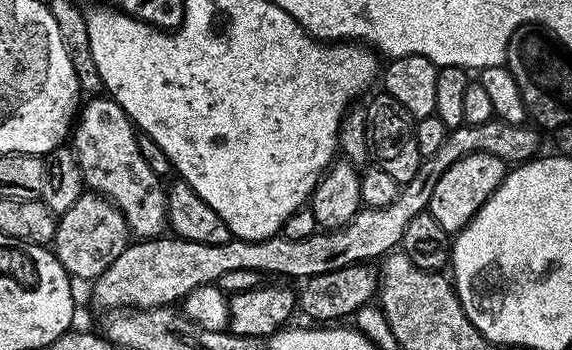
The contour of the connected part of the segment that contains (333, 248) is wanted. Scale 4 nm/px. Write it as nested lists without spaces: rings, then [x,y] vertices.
[[[498,119],[477,123],[476,125],[461,124],[455,129],[448,129],[445,135],[445,143],[441,143],[441,148],[433,155],[420,160],[417,167],[417,175],[413,175],[411,182],[400,188],[397,199],[393,199],[393,203],[389,203],[389,207],[381,207],[380,209],[364,207],[359,210],[356,217],[349,219],[349,223],[345,223],[343,229],[316,231],[313,235],[309,235],[309,239],[285,239],[281,235],[276,235],[266,237],[260,241],[232,239],[216,245],[193,243],[192,241],[186,241],[183,237],[174,235],[160,235],[158,237],[132,240],[125,247],[125,251],[121,251],[121,255],[117,255],[117,259],[113,259],[113,263],[109,263],[109,267],[105,267],[103,274],[95,278],[90,286],[90,289],[92,288],[91,301],[97,308],[111,309],[110,311],[161,309],[182,302],[183,298],[187,297],[197,287],[218,283],[221,275],[225,275],[228,271],[253,271],[260,275],[268,273],[271,276],[268,278],[271,279],[287,279],[283,277],[306,279],[317,275],[325,275],[329,271],[337,271],[341,267],[378,262],[386,257],[388,253],[398,250],[402,246],[403,236],[406,228],[409,227],[409,222],[416,215],[427,212],[429,199],[433,199],[433,190],[437,188],[437,179],[441,179],[441,175],[445,175],[445,171],[449,171],[449,167],[453,167],[453,163],[457,163],[457,159],[461,159],[470,153],[488,153],[489,155],[497,155],[497,159],[506,161],[508,166],[522,165],[532,160],[540,152],[540,150],[538,151],[539,136],[541,136],[540,130],[530,124],[514,125]]]

